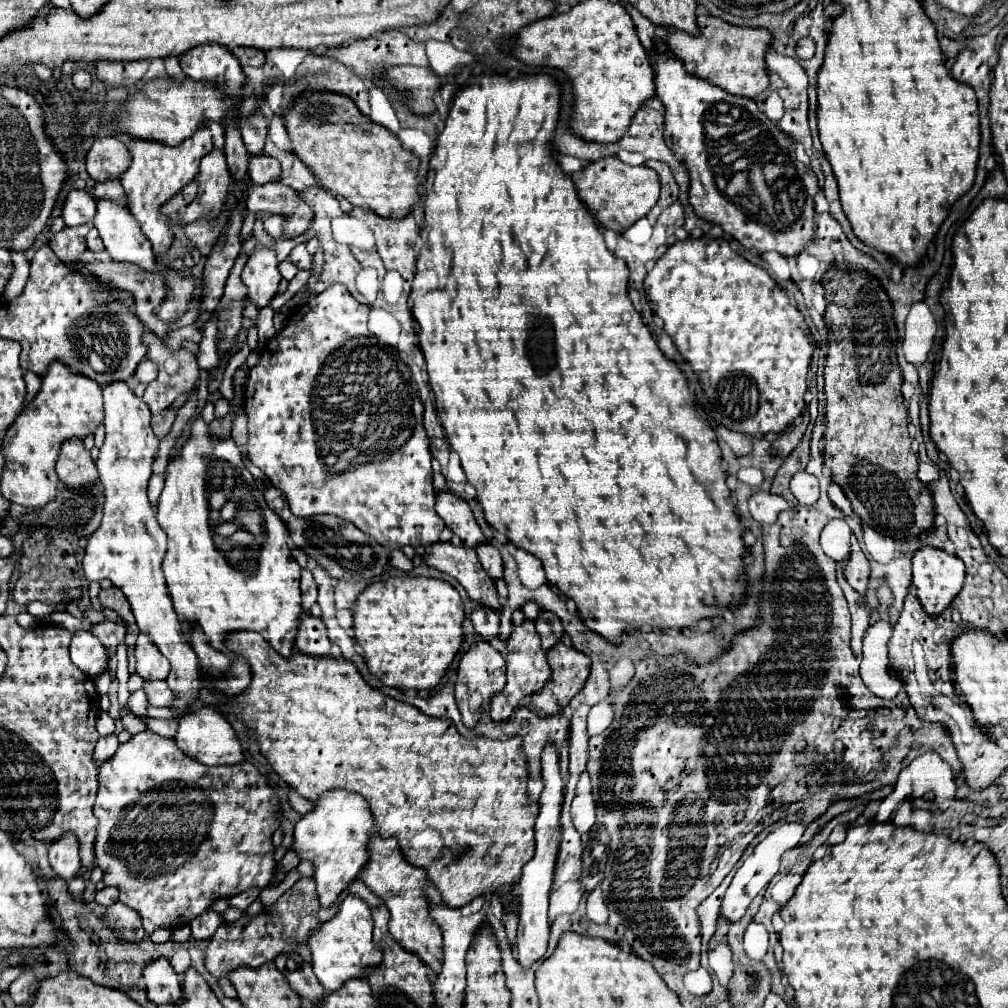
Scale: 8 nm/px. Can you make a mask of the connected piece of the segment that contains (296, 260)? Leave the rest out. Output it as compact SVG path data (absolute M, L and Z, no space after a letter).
M298 244L298 246L292 250L292 254L288 256L288 260L290 260L298 270L308 270L308 268L312 266L312 258L310 258L310 254L308 254L308 250L306 250L306 244Z

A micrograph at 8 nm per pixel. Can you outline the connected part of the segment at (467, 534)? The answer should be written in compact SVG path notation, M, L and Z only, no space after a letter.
M452 492L436 494L436 512L444 520L446 528L450 528L468 548L476 548L486 542L480 526L474 520L474 514L462 498Z

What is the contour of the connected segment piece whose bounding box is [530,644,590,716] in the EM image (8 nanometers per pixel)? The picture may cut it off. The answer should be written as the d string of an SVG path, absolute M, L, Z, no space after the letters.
M566 644L554 646L546 656L552 676L544 690L530 698L530 710L538 716L554 716L568 706L590 674L590 658L586 658L586 654L578 654L578 650Z

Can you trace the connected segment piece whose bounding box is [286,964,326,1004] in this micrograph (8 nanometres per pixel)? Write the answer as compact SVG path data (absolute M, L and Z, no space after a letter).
M304 964L302 968L296 968L294 972L286 972L286 978L292 986L292 990L296 990L302 998L310 1000L312 1004L320 1004L326 996L322 984L318 982L316 974L312 972L310 964Z

